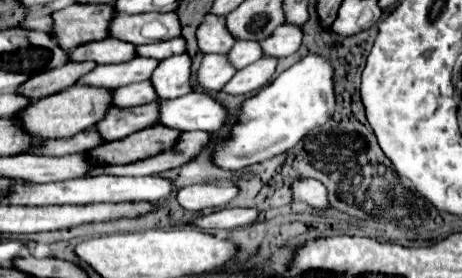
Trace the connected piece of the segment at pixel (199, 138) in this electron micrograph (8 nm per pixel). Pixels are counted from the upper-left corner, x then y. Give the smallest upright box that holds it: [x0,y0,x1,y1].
[96,131,212,177]

